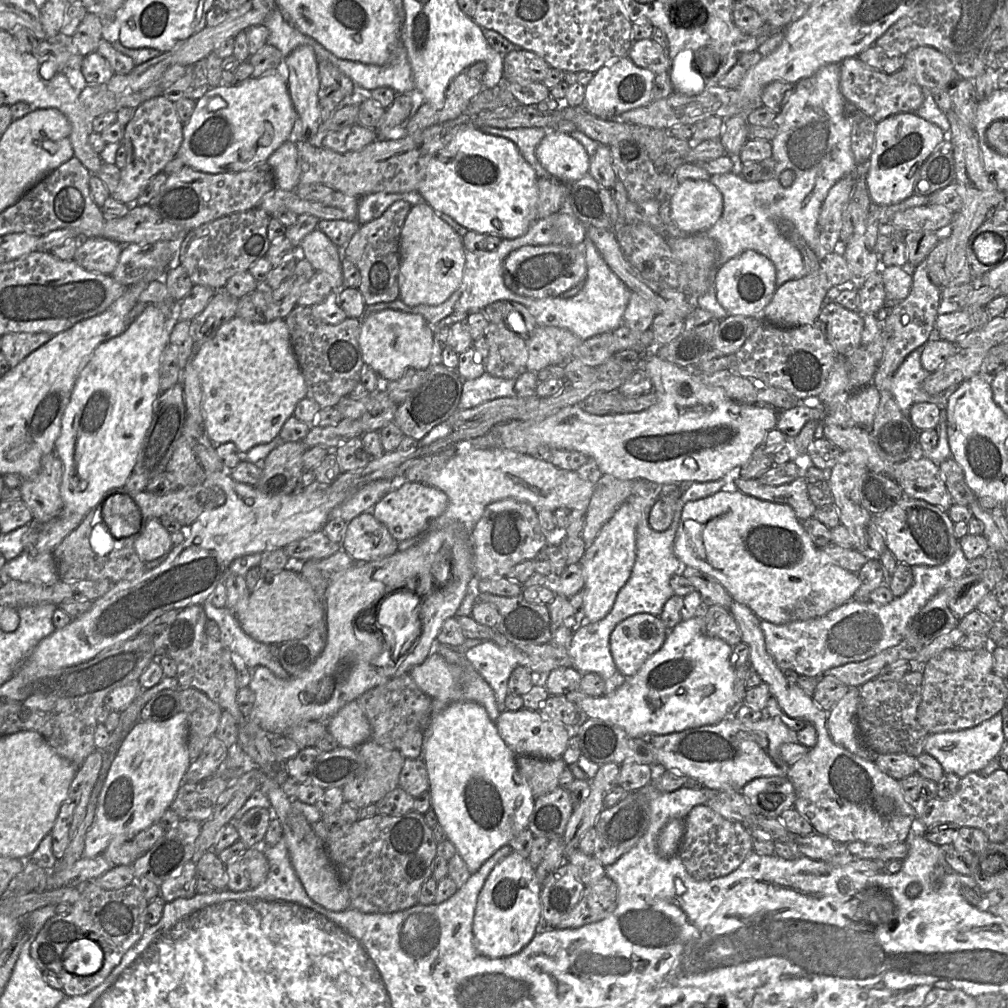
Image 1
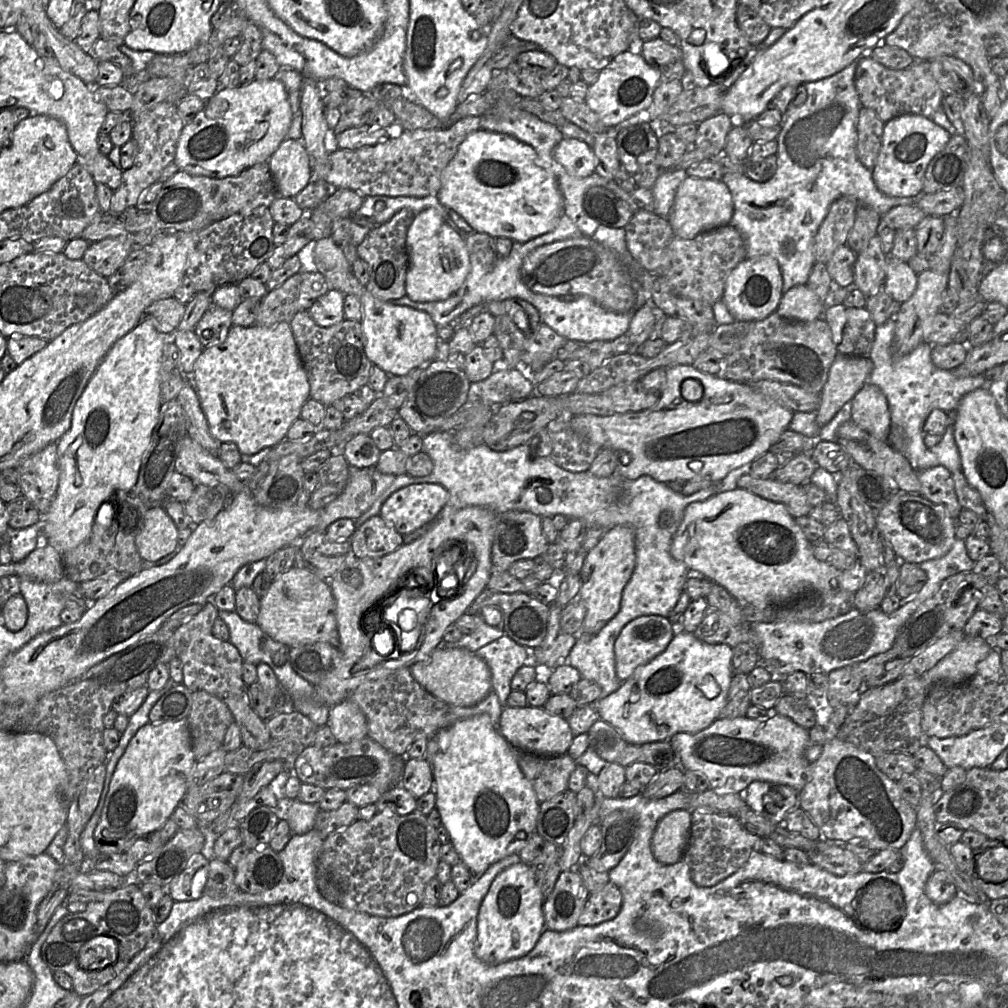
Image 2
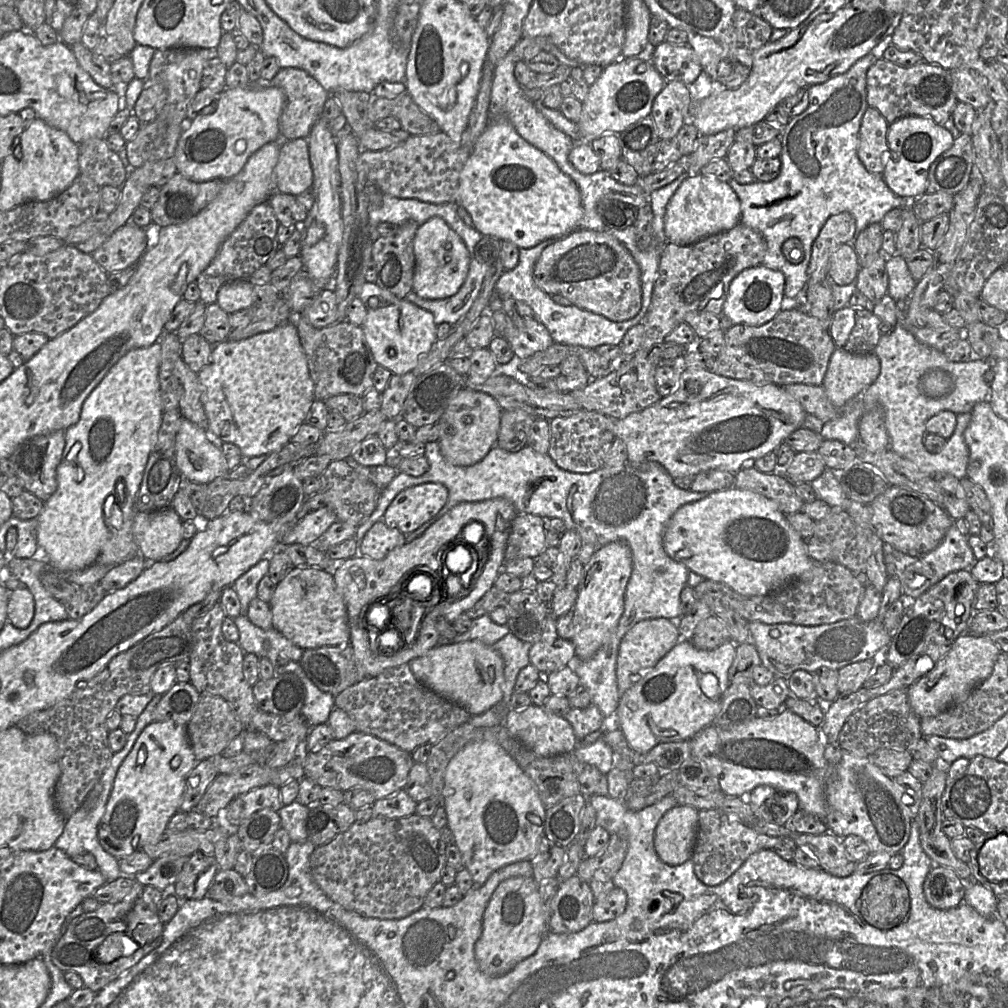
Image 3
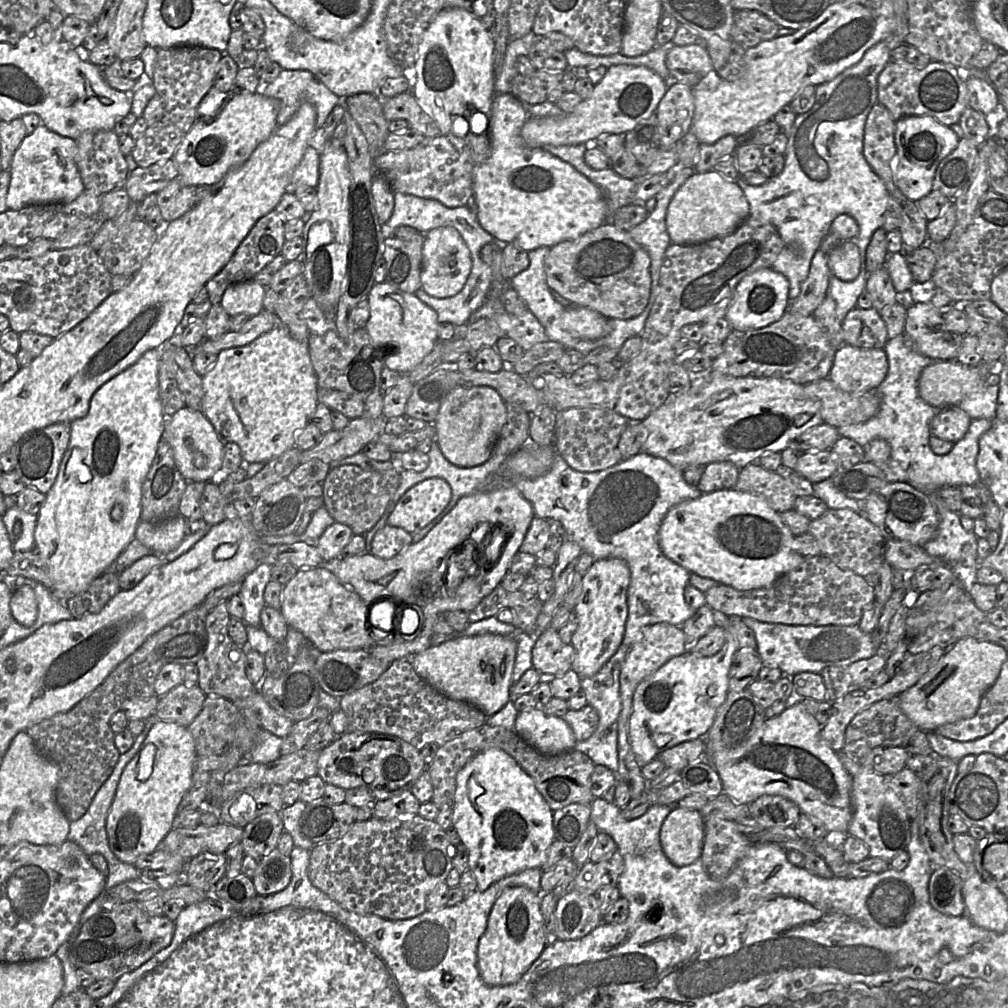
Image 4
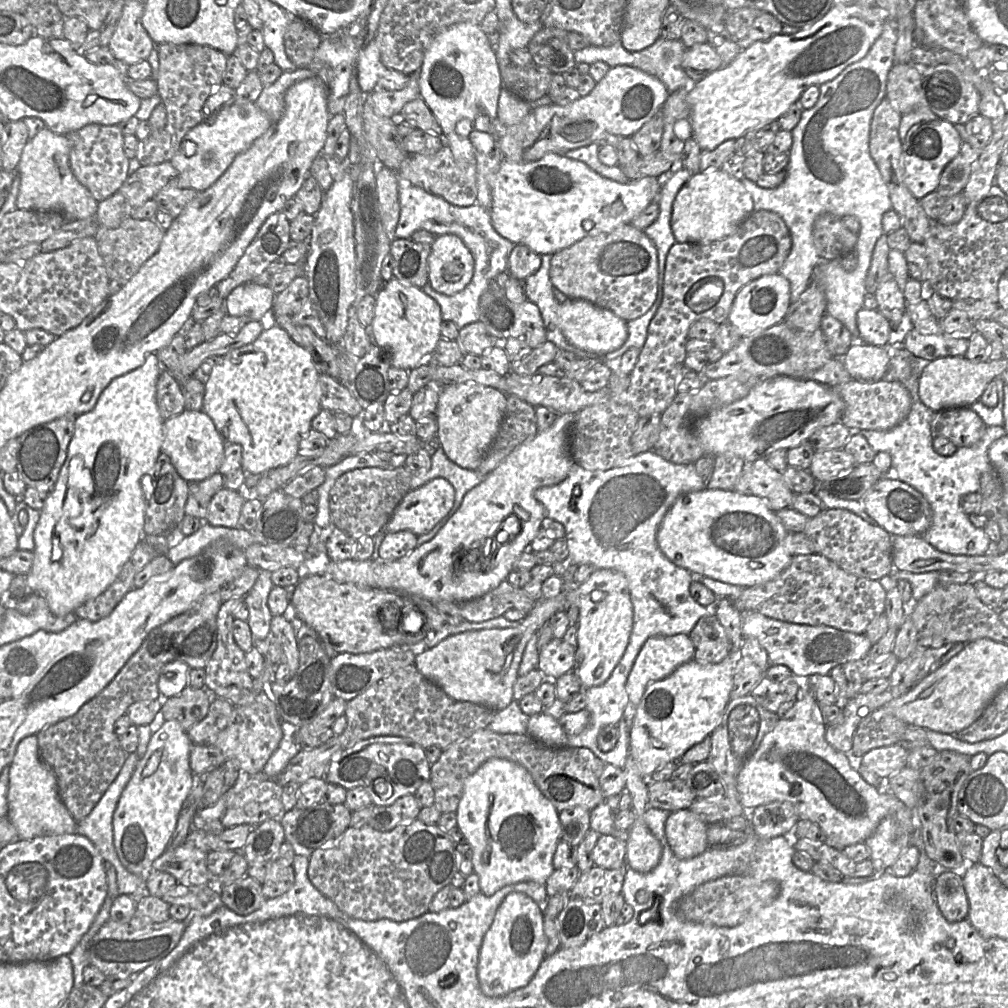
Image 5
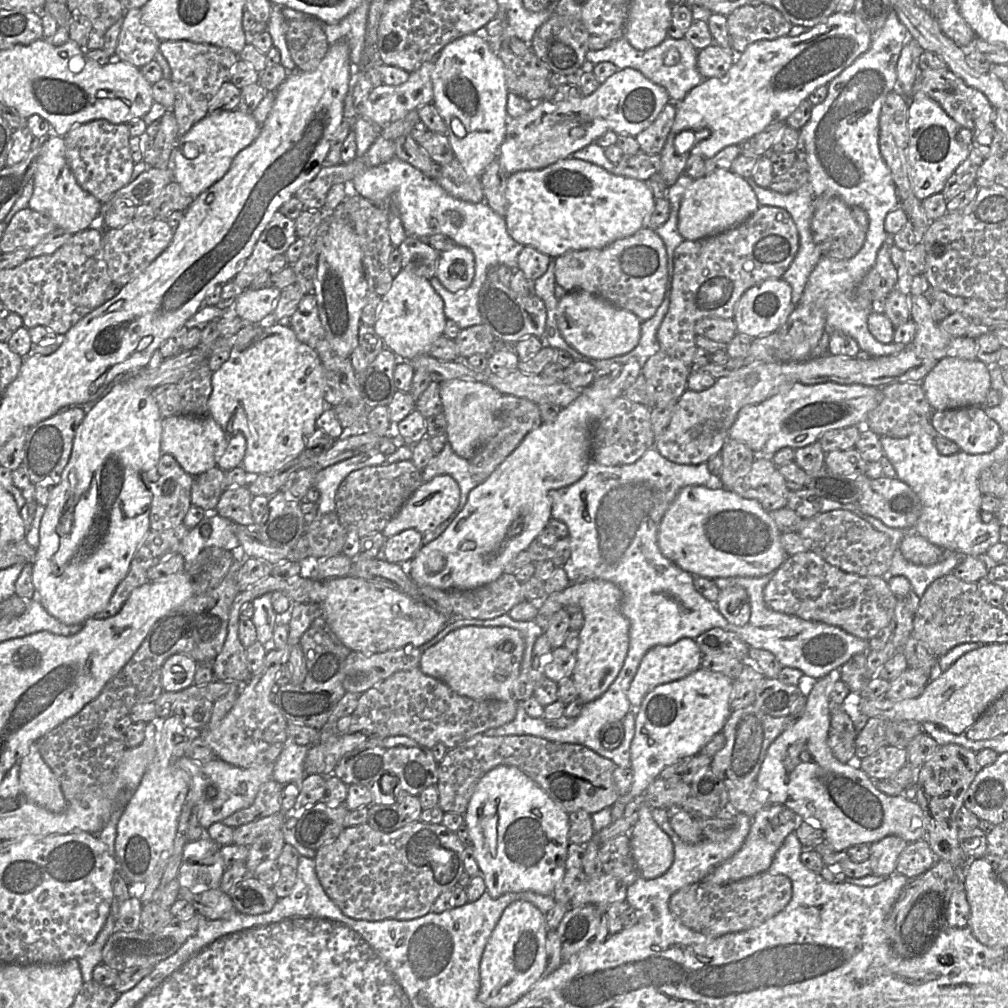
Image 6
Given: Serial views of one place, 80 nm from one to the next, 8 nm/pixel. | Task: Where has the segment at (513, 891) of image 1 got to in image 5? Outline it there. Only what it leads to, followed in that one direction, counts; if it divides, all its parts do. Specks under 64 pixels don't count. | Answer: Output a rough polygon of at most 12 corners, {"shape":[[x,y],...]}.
{"shape":[[504,898],[481,948],[484,994],[527,986],[546,957],[543,907]]}

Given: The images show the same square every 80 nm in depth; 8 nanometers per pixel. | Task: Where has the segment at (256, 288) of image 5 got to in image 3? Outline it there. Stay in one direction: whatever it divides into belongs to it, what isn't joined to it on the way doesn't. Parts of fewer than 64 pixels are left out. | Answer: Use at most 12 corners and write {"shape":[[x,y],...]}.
{"shape":[[250,279],[220,287],[216,303],[228,314],[256,304]]}

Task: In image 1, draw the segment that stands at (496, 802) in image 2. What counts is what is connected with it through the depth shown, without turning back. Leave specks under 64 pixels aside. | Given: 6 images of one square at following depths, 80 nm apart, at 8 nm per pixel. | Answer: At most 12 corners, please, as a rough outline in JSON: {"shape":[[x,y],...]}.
{"shape":[[482,705],[424,730],[432,809],[471,874],[536,798]]}

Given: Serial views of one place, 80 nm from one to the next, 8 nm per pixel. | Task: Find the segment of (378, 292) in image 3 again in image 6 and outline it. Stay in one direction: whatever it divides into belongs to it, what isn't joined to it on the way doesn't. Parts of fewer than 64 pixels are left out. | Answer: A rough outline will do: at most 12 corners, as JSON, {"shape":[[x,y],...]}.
{"shape":[[402,269],[373,328],[410,362],[443,335],[444,302]]}

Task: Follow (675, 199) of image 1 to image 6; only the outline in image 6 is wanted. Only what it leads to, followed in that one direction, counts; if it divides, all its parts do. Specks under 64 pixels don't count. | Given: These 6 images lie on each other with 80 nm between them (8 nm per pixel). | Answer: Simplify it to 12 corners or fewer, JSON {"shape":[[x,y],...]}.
{"shape":[[694,179],[678,213],[684,240],[736,227],[759,207],[746,179]]}

